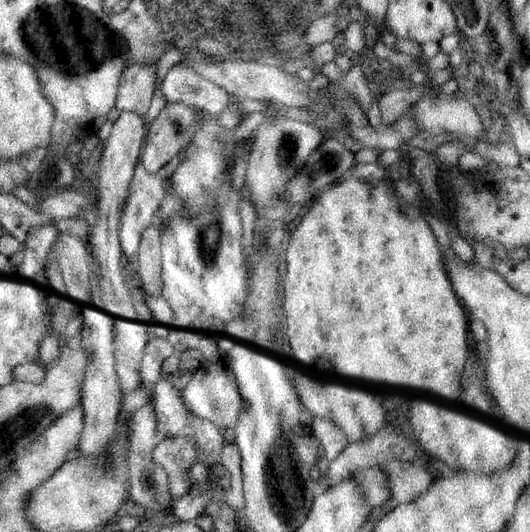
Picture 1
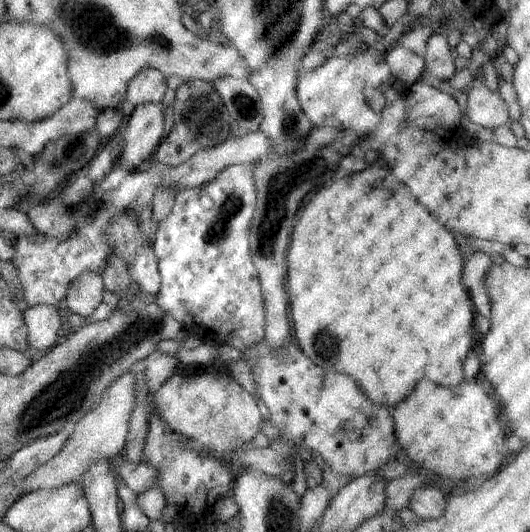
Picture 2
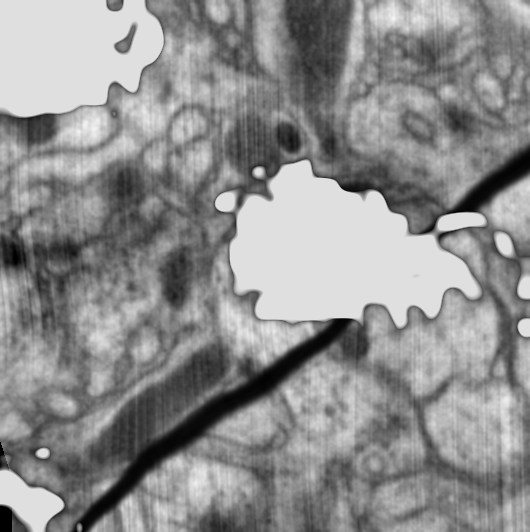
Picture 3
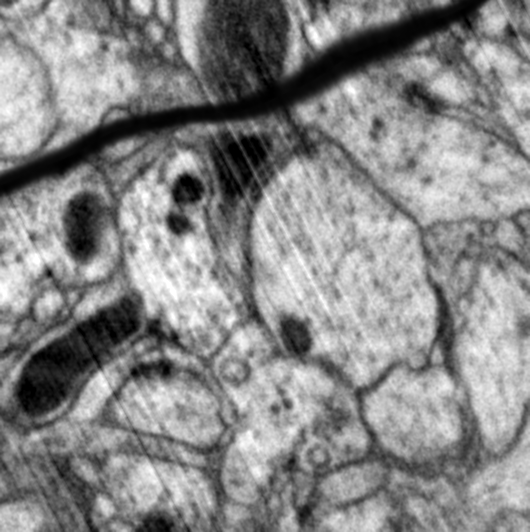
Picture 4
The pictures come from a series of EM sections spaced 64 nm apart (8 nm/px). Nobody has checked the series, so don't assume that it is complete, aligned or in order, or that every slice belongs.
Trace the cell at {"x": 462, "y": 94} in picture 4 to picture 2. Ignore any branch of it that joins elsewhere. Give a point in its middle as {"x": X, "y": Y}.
{"x": 483, "y": 107}

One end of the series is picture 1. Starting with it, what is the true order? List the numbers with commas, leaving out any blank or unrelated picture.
1, 2, 3, 4

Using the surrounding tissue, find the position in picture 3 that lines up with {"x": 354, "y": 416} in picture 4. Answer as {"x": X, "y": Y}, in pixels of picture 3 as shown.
{"x": 413, "y": 425}

